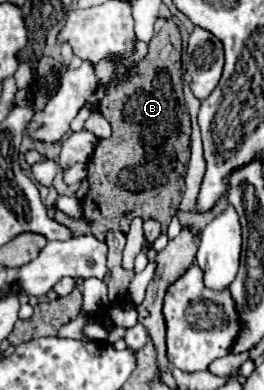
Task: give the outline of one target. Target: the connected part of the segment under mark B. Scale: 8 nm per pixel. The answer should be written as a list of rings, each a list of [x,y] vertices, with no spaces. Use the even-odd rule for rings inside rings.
[[[158,19],[156,35],[148,43],[146,57],[126,77],[118,77],[106,85],[106,97],[98,103],[98,111],[112,125],[108,139],[98,139],[94,155],[88,163],[88,193],[80,201],[82,215],[70,219],[60,209],[54,219],[66,225],[74,237],[94,235],[104,241],[108,231],[128,231],[126,213],[160,223],[162,233],[176,215],[182,193],[184,175],[190,159],[190,115],[182,93],[180,65],[180,33],[170,19]]]

